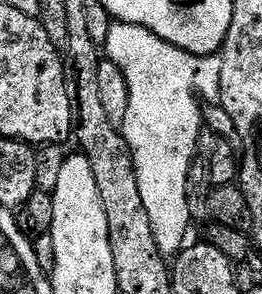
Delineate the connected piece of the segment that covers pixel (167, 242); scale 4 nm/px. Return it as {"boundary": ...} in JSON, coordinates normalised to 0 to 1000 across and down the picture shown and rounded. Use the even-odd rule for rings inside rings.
{"boundary":[[[466,75],[427,78],[401,190],[473,245],[489,286],[496,381],[462,422],[462,446],[500,500],[553,728],[569,728],[599,837],[626,874],[664,874],[698,854],[718,827],[714,786],[737,772],[702,653],[756,456],[779,429],[767,344],[744,330],[748,194],[538,88]]]}

